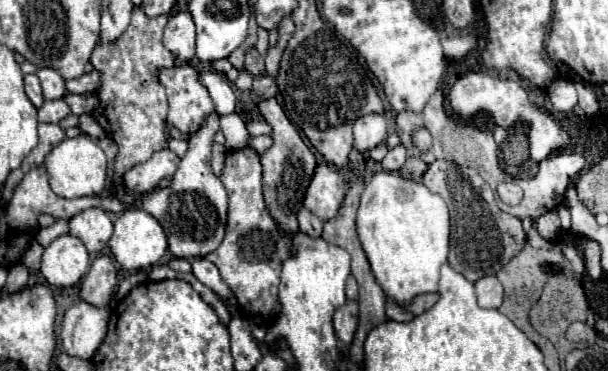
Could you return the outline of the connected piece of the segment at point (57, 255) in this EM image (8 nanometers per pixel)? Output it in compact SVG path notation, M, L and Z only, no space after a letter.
M64 234L44 250L40 270L50 286L66 288L78 284L88 266L90 258L84 244L78 238Z

